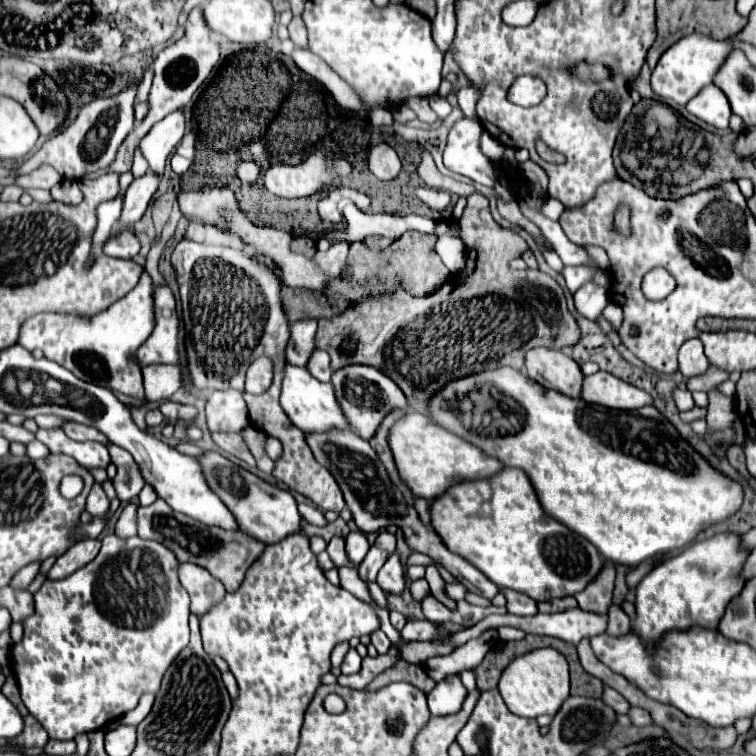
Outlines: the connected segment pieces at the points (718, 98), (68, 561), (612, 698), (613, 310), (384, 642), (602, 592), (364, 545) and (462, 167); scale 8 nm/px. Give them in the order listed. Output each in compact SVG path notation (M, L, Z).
M709 84L707 88L703 88L693 100L687 102L685 108L687 112L701 118L703 122L723 130L729 128L729 118L733 114L723 90L717 88L715 84Z
M81 540L81 542L73 544L63 556L57 558L57 562L47 572L47 578L59 580L59 578L73 574L75 570L79 570L87 562L91 562L99 554L99 548L101 548L101 540Z
M609 686L603 688L601 700L603 700L607 706L611 706L617 714L625 714L625 712L629 710L629 702L627 702L617 690L613 690L613 688L609 688Z
M611 302L611 304L603 310L601 316L613 326L615 332L619 332L619 328L621 328L621 324L623 324L623 310L621 310L621 306L617 306L617 304Z
M377 630L377 632L373 632L373 634L371 634L371 644L377 648L377 652L379 652L379 654L387 654L387 652L389 652L389 648L391 648L389 638L387 638L381 630Z
M605 562L601 574L579 594L575 594L579 608L593 614L607 614L611 596L613 596L613 580L615 580L615 566L613 562Z
M353 530L353 532L349 532L349 536L345 538L345 550L347 550L347 556L349 556L349 560L355 564L355 566L359 566L361 562L363 562L363 558L365 558L365 554L369 552L369 542L367 542L367 538L365 538L365 534L363 532L359 532L359 530Z
M459 120L449 132L443 152L443 164L457 174L471 178L483 186L495 184L495 168L479 150L479 134L483 126L477 120Z

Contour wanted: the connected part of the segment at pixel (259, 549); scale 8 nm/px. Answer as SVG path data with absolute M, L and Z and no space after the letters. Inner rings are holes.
M157 500L151 506L139 506L137 510L139 536L147 540L157 540L167 546L179 562L193 562L207 568L215 578L219 578L227 590L237 590L245 580L247 568L263 554L265 544L249 538L241 530L225 530L219 526L205 526L185 514L179 514L167 506L167 502Z

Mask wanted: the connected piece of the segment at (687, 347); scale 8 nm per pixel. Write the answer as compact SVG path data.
M691 338L687 340L681 348L679 348L679 370L683 376L691 378L697 374L703 374L709 366L709 360L703 354L703 344L699 338Z

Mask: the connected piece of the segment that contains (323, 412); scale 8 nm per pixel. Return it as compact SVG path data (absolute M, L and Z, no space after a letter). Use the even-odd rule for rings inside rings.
M291 364L285 368L285 378L283 378L283 388L281 388L281 406L285 414L289 414L291 422L307 434L313 434L313 432L321 434L329 430L351 430L349 420L345 418L337 402L333 386L323 384L317 378L313 378L307 368L297 368Z

